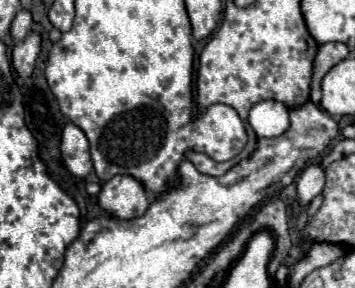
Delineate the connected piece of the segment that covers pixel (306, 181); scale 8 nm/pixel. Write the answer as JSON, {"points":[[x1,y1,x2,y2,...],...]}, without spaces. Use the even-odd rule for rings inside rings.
{"points":[[312,163,304,169,298,181,298,197,302,207,308,207,310,201,324,189,324,181,326,181,326,175,320,163]]}

